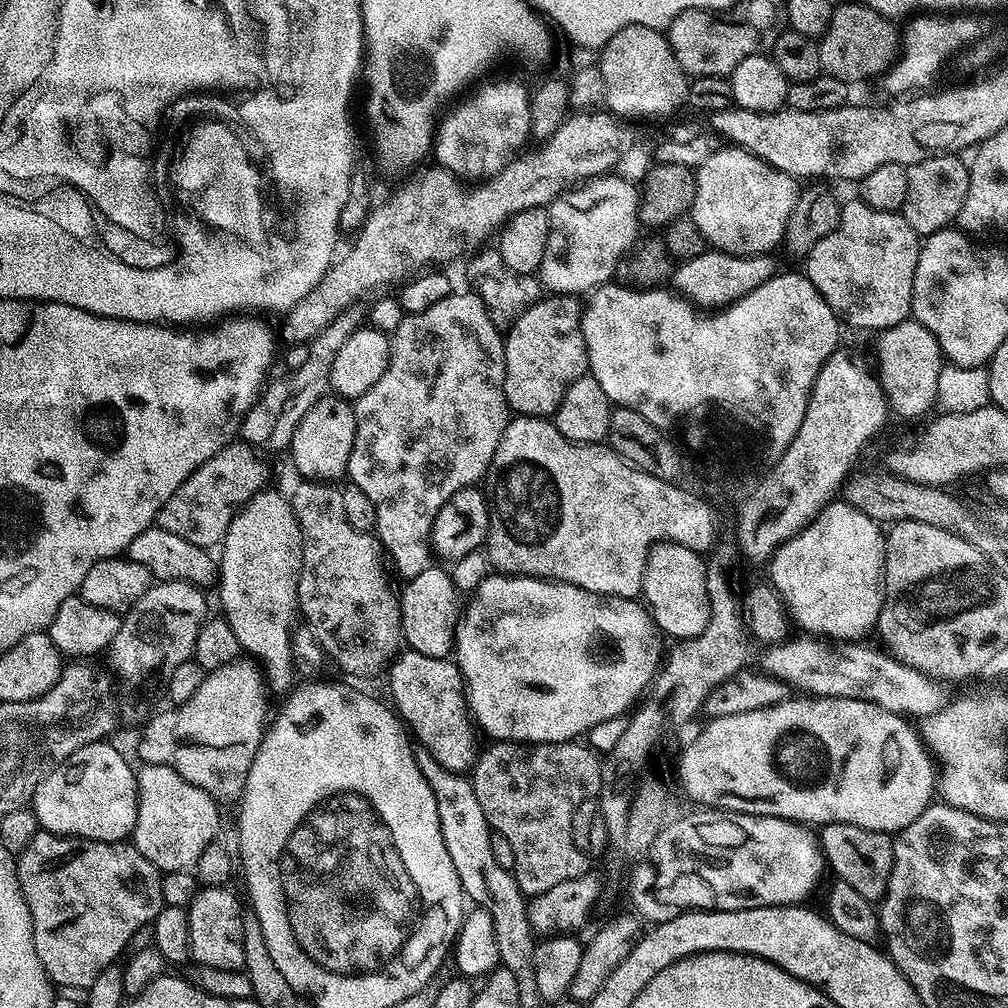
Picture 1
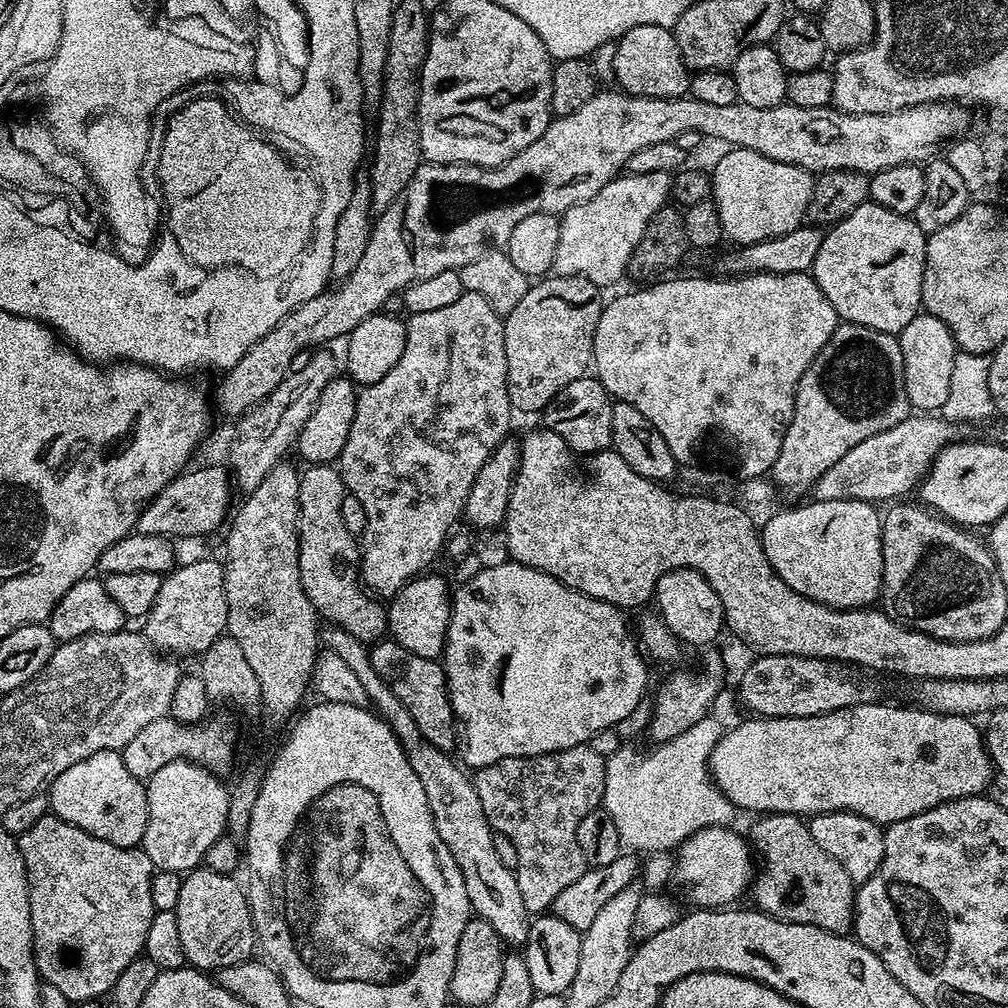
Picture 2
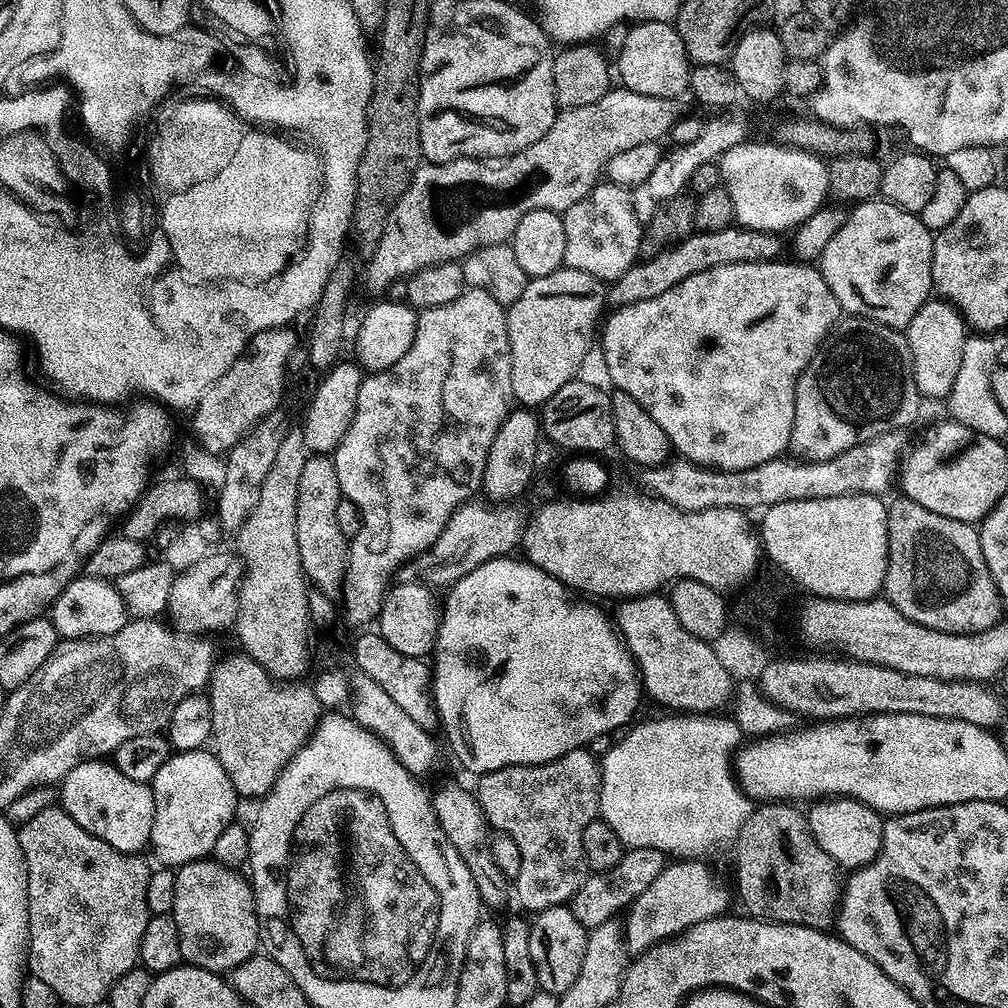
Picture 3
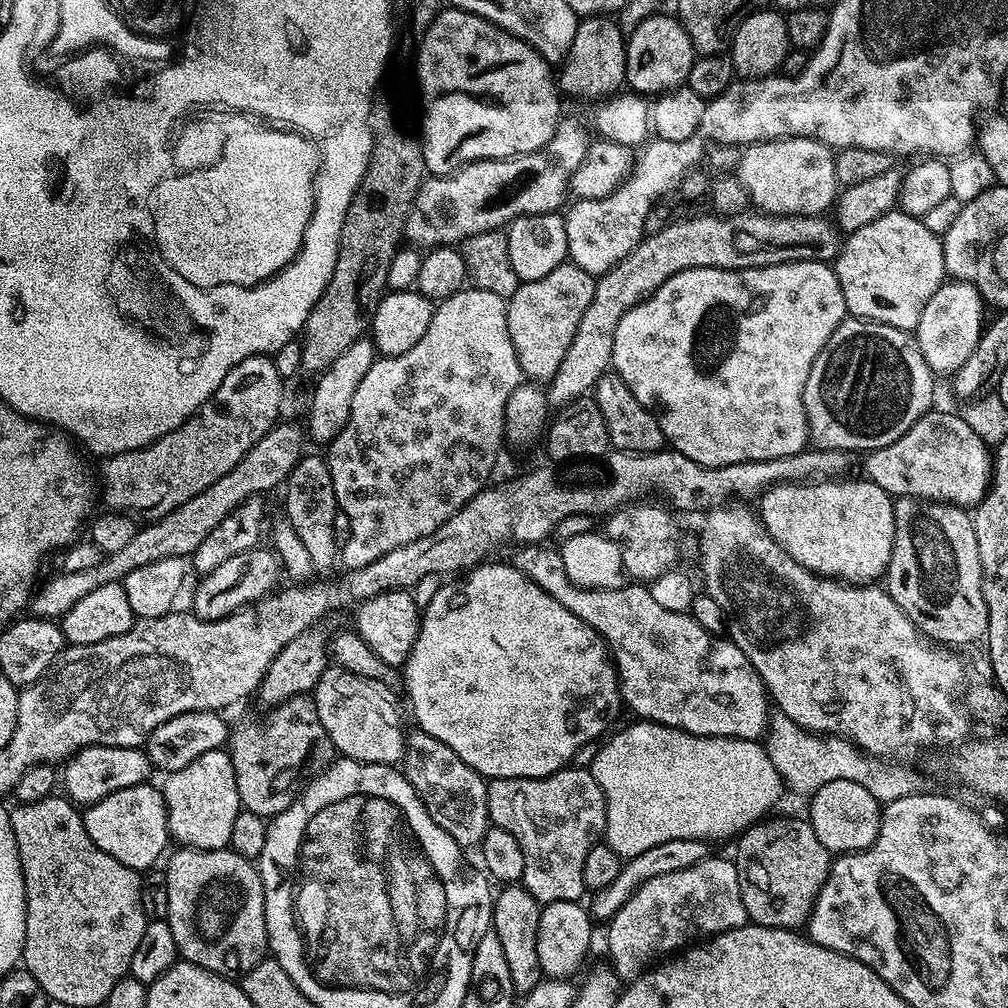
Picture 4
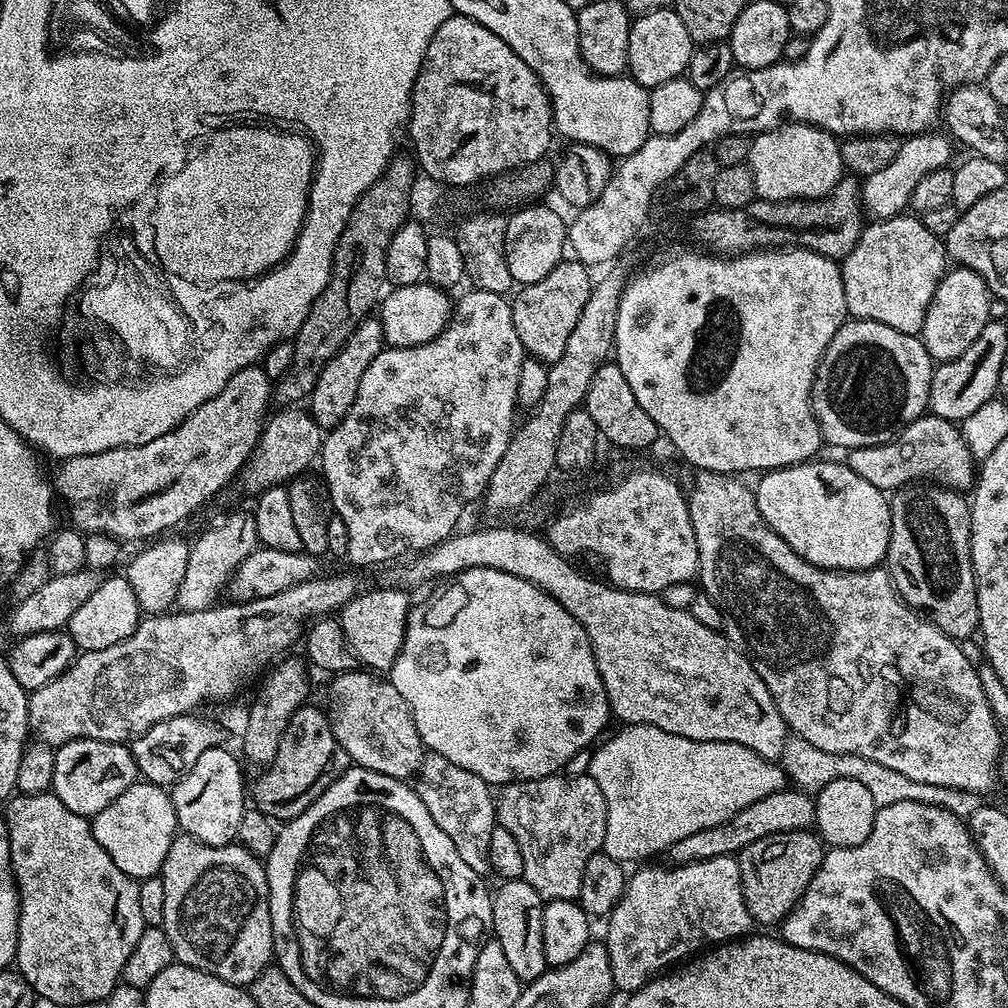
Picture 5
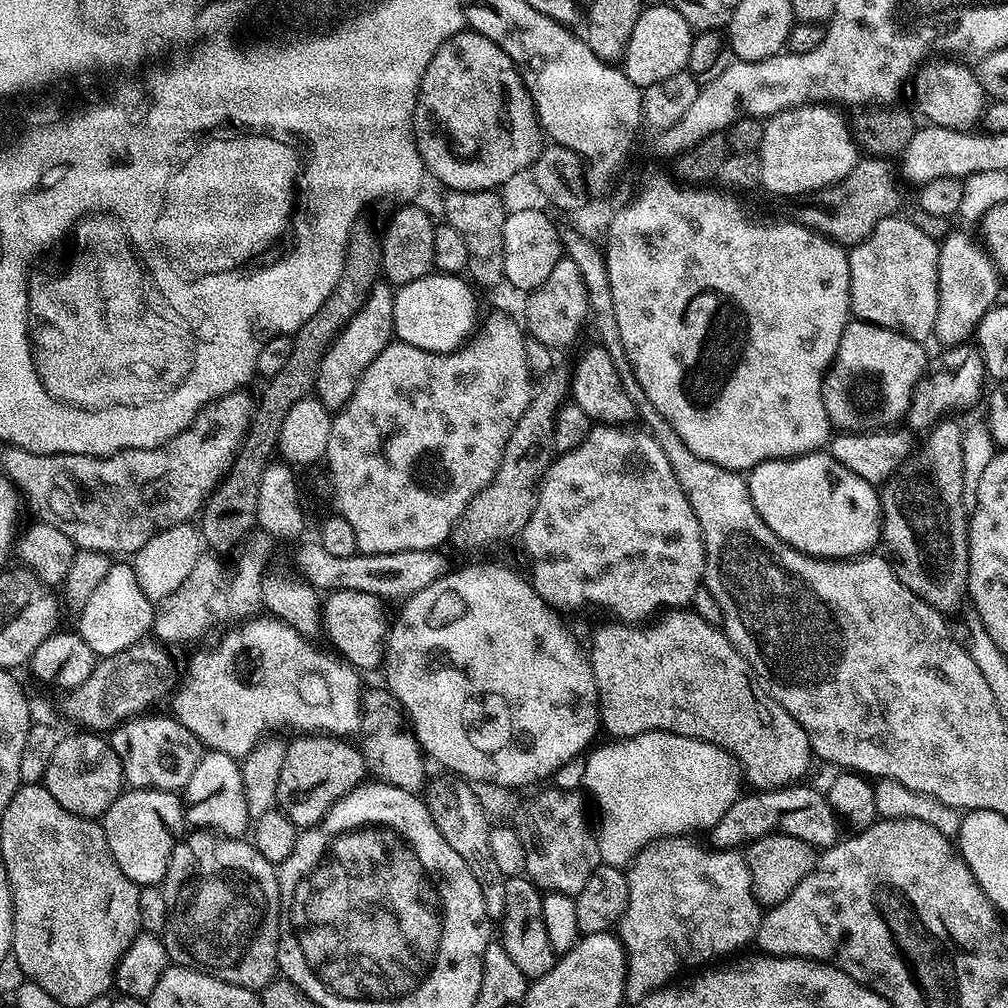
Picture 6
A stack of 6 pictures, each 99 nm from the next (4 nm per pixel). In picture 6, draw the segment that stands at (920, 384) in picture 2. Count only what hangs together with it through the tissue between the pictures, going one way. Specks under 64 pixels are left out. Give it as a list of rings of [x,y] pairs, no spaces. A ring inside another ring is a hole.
[[[949,231],[939,241],[940,261],[938,262],[938,314],[932,327],[935,339],[944,344],[960,344],[971,337],[979,326],[981,318],[997,303],[996,291],[1001,281],[987,252],[977,241],[964,232]]]

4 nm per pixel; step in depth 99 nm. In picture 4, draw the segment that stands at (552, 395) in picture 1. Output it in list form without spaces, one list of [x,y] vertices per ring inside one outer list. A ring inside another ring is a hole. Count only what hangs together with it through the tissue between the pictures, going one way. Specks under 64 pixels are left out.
[[[566,262],[558,270],[550,270],[546,278],[526,280],[520,289],[507,297],[510,342],[514,342],[514,354],[518,354],[521,373],[532,382],[551,382],[556,376],[566,350],[574,342],[574,330],[594,298],[597,277],[591,276],[578,265]]]

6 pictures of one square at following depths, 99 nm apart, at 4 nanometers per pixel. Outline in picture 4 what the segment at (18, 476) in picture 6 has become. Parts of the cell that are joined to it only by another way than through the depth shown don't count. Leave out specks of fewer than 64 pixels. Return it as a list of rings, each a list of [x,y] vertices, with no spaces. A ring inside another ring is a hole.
[[[253,354],[250,358],[232,365],[230,374],[222,376],[222,386],[216,388],[214,403],[220,408],[205,406],[189,420],[185,420],[182,427],[175,432],[147,444],[139,452],[122,452],[105,463],[108,464],[104,468],[104,496],[108,499],[107,507],[129,514],[152,512],[151,515],[157,517],[182,506],[182,502],[190,502],[194,494],[202,494],[206,486],[218,482],[222,474],[229,472],[271,428],[276,427],[276,415],[282,412],[282,396],[281,393],[276,393],[276,382],[278,383],[278,375],[271,355]]]

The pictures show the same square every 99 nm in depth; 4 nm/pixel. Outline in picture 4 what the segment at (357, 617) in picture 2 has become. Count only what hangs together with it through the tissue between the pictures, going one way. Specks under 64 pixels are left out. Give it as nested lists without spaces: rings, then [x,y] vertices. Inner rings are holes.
[[[301,455],[294,470],[288,475],[283,492],[284,512],[288,515],[285,516],[286,523],[292,527],[294,534],[298,534],[298,538],[302,538],[317,574],[330,571],[332,563],[337,563],[338,560],[338,547],[334,538],[334,516],[338,509],[334,494],[334,478],[330,478],[327,459],[323,455]]]

